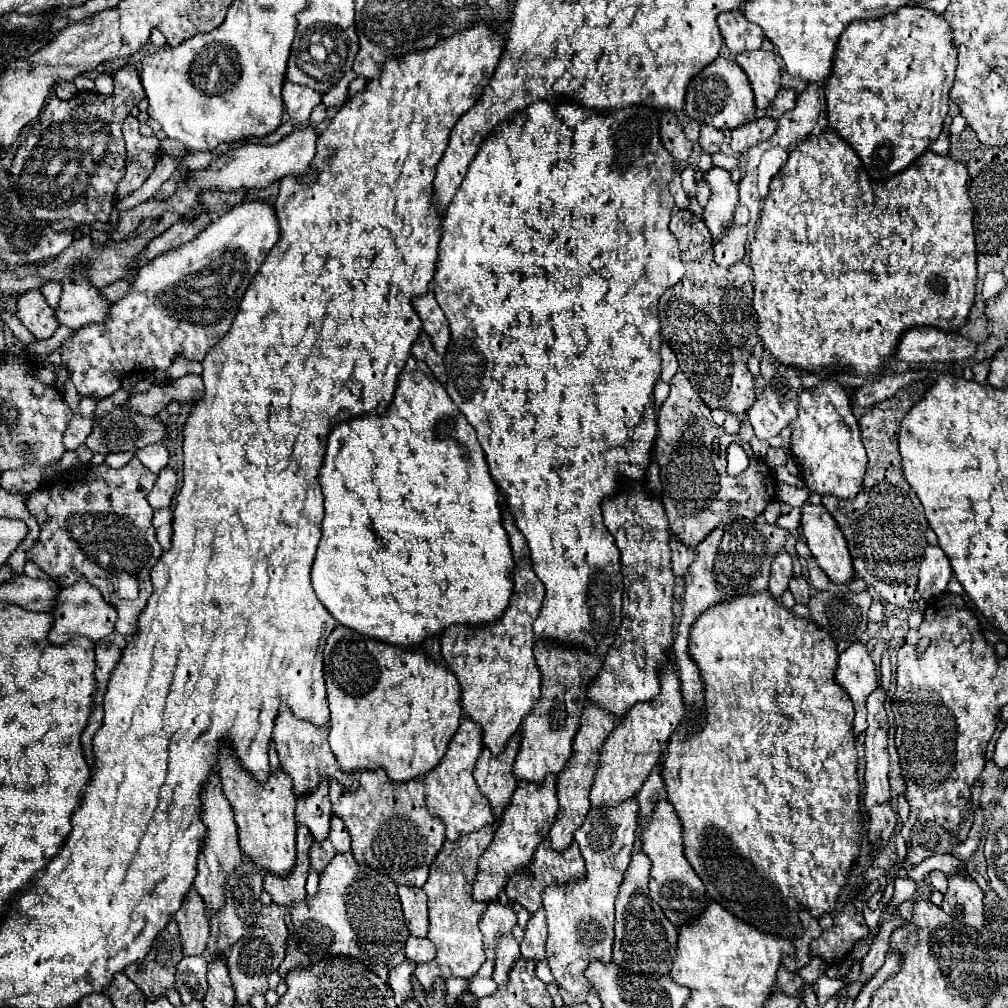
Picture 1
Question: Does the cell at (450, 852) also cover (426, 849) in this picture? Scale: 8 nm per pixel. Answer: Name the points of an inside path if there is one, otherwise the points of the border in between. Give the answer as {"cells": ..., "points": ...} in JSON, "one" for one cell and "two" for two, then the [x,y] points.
{"cells":"two","points":[[422,888],[427,882],[429,867],[446,840]]}

